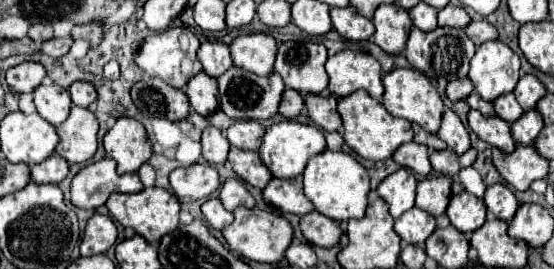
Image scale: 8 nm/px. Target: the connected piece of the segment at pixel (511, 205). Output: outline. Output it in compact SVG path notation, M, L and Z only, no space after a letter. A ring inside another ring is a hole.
M496 183L496 185L492 185L492 187L486 189L486 193L484 193L484 203L486 203L488 211L490 211L494 217L498 217L498 219L502 219L502 221L506 221L506 223L510 223L510 219L514 217L516 209L518 209L518 199L516 199L514 193L512 193L506 185L502 185L502 183Z

